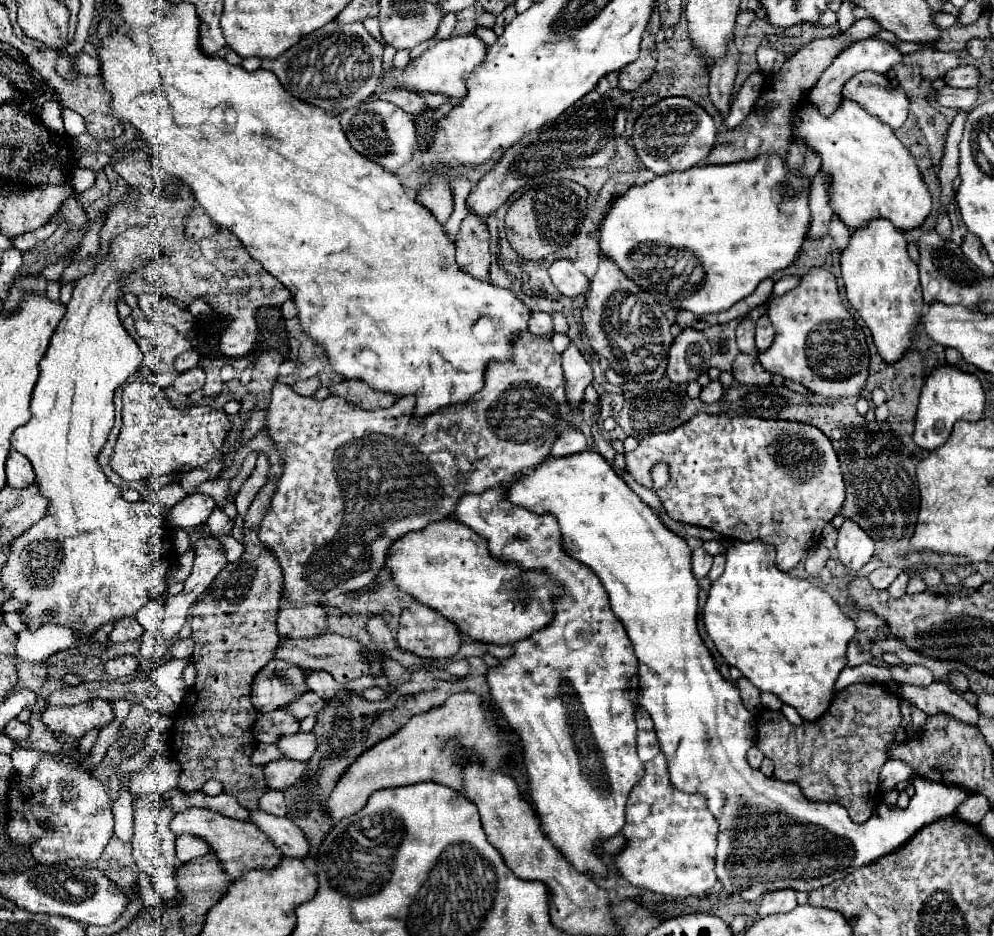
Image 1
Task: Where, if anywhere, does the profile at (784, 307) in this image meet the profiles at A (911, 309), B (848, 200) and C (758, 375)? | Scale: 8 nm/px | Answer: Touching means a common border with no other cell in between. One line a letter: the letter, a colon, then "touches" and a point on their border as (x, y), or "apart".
A: touches (849, 308)
B: apart
C: touches (762, 365)

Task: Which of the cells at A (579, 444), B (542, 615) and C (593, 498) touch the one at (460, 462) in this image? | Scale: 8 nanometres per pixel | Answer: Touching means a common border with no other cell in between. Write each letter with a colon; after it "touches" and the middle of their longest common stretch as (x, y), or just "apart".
A: touches (560, 433)
B: touches (411, 532)
C: touches (529, 469)

